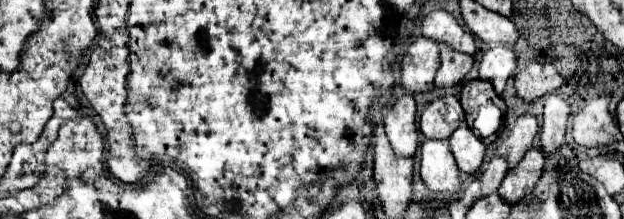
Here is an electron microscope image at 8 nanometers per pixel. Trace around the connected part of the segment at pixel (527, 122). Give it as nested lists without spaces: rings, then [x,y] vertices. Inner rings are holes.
[[[530,115],[518,117],[510,135],[496,147],[496,155],[508,159],[510,169],[516,167],[516,163],[520,163],[524,153],[532,147],[536,133],[538,133],[538,123],[534,117]]]

